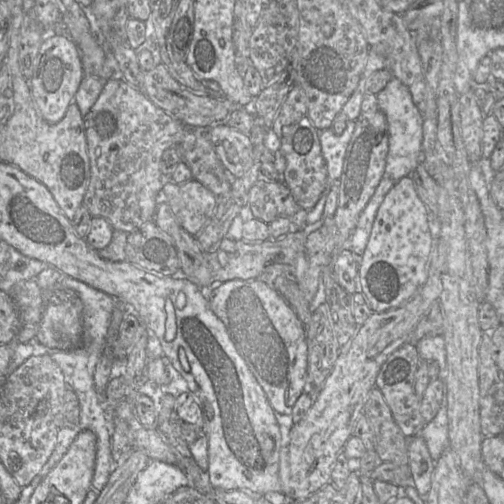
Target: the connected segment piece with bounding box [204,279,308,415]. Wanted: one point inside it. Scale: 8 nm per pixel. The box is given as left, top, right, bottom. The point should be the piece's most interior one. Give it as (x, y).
(266, 331)

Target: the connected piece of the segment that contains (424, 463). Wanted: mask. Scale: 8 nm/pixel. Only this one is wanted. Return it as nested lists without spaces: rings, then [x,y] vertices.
[[[421,435],[408,438],[407,450],[412,485],[422,497],[426,497],[432,485],[435,461],[431,458],[426,441]]]

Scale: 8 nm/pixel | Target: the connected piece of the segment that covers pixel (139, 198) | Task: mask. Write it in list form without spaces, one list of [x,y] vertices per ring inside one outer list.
[[[113,77],[105,82],[103,90],[88,114],[84,117],[84,127],[86,133],[87,153],[89,157],[89,182],[82,204],[87,208],[92,217],[105,218],[114,230],[130,233],[141,227],[148,221],[154,220],[157,205],[161,198],[161,189],[165,176],[160,171],[160,160],[163,152],[171,147],[179,146],[185,135],[185,125],[168,115],[164,110],[157,107],[140,89],[135,89],[121,77]]]

